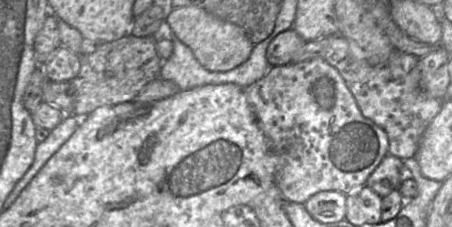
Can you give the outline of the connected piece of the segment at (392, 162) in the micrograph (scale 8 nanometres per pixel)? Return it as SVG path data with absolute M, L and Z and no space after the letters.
M388 153L371 173L365 185L382 198L386 197L399 188L403 166L404 162L401 158Z

